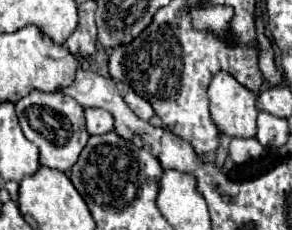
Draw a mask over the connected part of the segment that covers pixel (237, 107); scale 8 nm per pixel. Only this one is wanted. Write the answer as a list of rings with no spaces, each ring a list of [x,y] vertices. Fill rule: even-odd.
[[[217,72],[207,88],[211,118],[229,136],[251,138],[257,134],[257,94],[239,84],[229,72]]]

